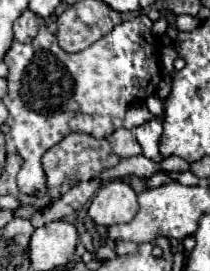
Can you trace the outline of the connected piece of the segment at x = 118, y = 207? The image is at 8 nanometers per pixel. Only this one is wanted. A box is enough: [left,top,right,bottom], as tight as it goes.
[89,180,139,226]

